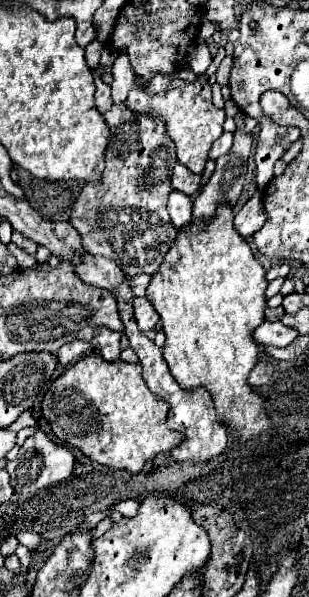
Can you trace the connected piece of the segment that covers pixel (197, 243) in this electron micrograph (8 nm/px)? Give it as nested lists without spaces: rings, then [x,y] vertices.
[[[221,205],[217,217],[211,223],[201,223],[197,227],[185,227],[179,231],[177,241],[171,245],[167,257],[163,259],[159,271],[151,277],[147,299],[153,303],[161,315],[163,333],[167,343],[163,347],[163,357],[171,369],[171,375],[183,391],[195,391],[199,387],[211,393],[215,403],[217,421],[233,429],[233,437],[245,445],[263,433],[271,431],[273,421],[265,411],[265,399],[247,383],[251,367],[259,361],[259,345],[253,339],[253,331],[265,321],[267,307],[267,279],[263,265],[255,259],[247,241],[233,229],[233,211],[229,205]]]

